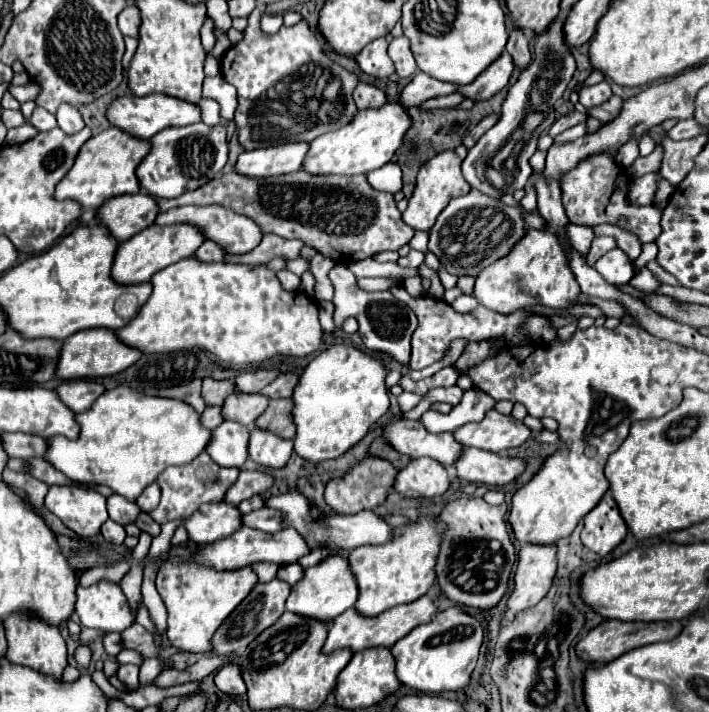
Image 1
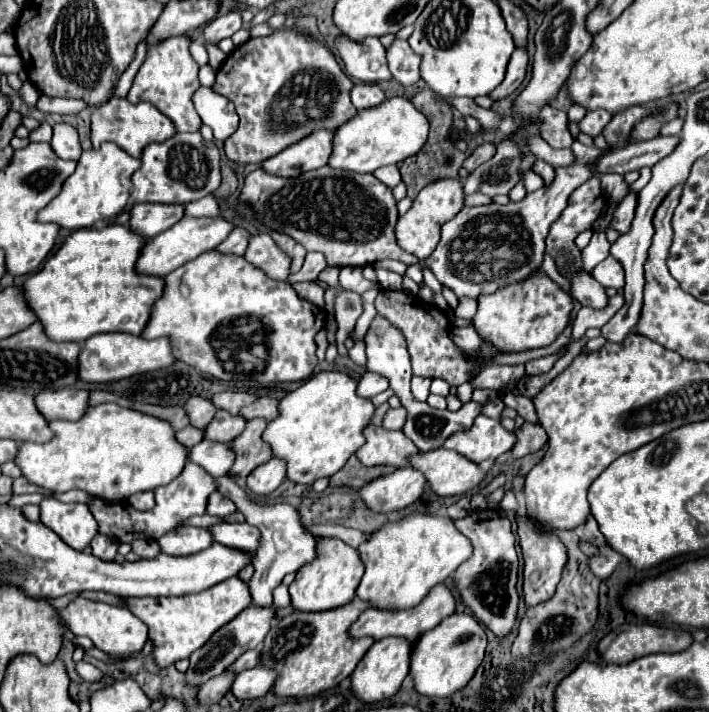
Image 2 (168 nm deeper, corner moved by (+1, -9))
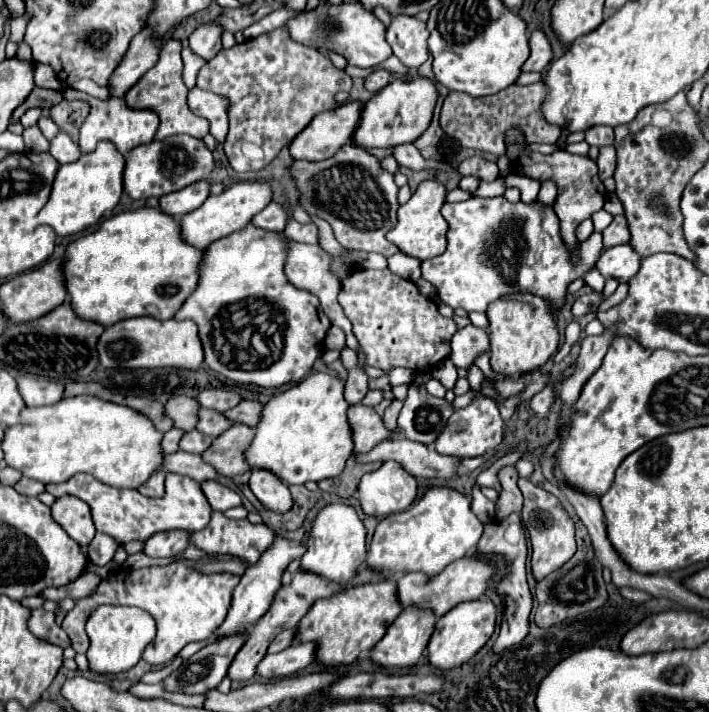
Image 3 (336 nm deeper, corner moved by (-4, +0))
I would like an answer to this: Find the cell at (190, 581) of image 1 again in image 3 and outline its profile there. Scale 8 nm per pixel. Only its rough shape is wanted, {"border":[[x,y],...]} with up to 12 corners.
{"border":[[183,564],[111,570],[63,628],[87,650],[99,604],[156,622],[142,659],[167,664],[223,624],[239,576]]}

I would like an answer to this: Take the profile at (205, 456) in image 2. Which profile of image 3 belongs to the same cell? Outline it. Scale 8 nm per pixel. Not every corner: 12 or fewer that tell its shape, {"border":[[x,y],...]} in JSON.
{"border":[[191,430],[179,446],[185,452],[203,454],[213,442],[211,436]]}

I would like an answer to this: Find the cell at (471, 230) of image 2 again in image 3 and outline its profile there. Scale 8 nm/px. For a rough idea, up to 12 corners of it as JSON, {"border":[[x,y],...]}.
{"border":[[445,202],[437,296],[485,312],[503,294],[563,304],[603,248],[569,262],[553,204]]}

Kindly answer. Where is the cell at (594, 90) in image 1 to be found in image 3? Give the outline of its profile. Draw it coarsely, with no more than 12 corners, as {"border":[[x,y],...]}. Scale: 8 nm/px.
{"border":[[587,128],[585,140],[591,146],[613,144],[613,128]]}

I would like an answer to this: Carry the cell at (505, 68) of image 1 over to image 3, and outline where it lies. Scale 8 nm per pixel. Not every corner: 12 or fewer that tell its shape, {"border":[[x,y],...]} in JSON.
{"border":[[539,30],[529,34],[529,58],[521,72],[543,72],[551,44]]}

